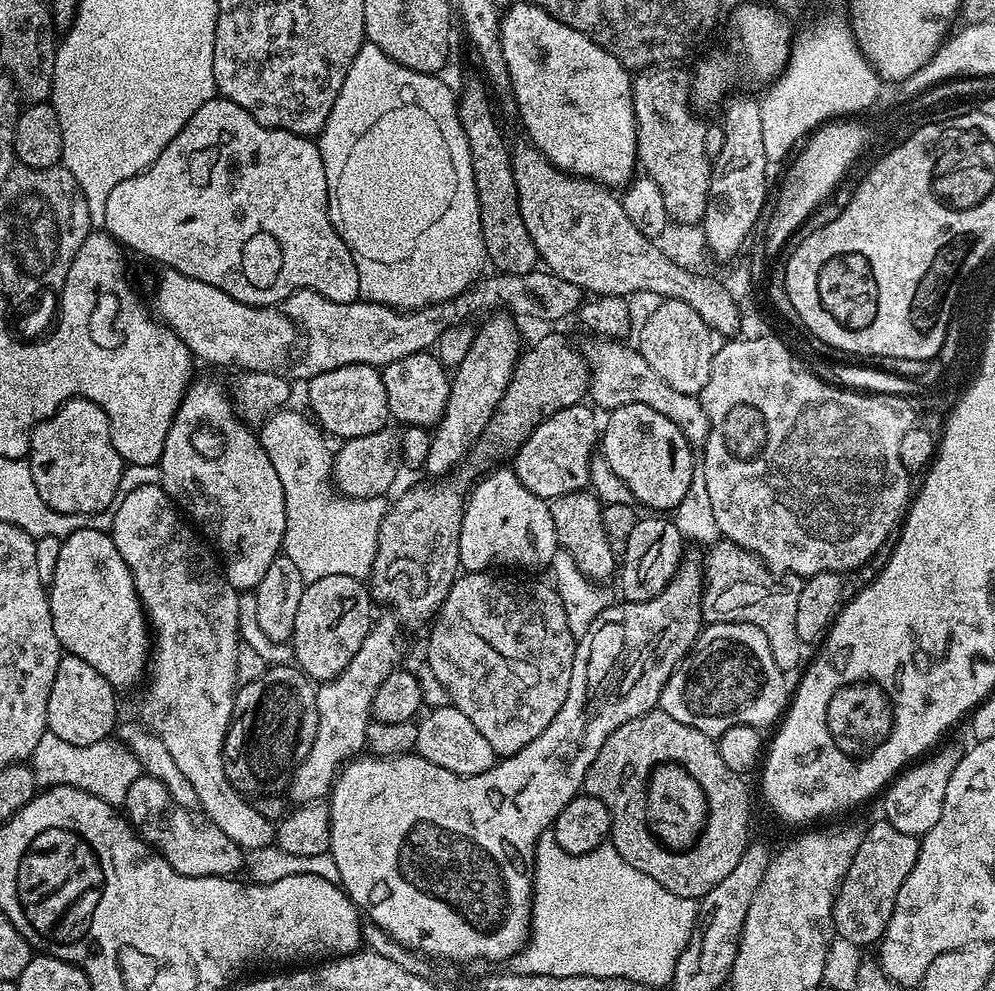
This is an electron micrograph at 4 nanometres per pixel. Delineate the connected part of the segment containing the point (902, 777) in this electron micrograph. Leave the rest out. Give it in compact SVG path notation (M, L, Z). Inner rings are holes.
M946 744L937 747L927 758L905 768L884 789L882 793L883 819L890 826L894 826L894 830L902 830L902 834L920 838L925 832L931 830L934 822L938 822L938 818L942 814L942 802L946 798L946 786L950 782L950 774L954 774L954 766L958 766L962 755L962 748L959 748L958 745Z

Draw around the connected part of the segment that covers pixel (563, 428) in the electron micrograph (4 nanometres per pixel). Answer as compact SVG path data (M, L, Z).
M581 402L550 414L515 449L514 471L522 486L541 498L579 492L589 487L588 461L598 444L596 416L587 403Z

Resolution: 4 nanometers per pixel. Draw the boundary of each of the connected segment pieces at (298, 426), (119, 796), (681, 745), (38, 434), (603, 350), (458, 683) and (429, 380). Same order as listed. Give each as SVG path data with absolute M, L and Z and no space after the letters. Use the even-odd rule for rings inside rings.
M290 409L273 411L258 430L264 453L282 482L287 516L282 545L284 554L294 562L308 584L330 574L365 579L371 573L376 557L377 538L388 509L387 499L331 494L329 482L333 453L318 436L319 429Z
M44 731L38 738L38 746L30 757L30 767L36 771L36 783L49 788L77 788L83 792L94 794L113 806L123 805L126 794L130 794L130 786L142 774L140 760L124 744L109 738L99 740L90 746L74 746L70 742L62 742L58 734Z
M653 710L647 712L644 716L639 716L622 726L618 726L618 730L614 730L614 734L610 734L610 738L606 738L606 742L602 742L602 750L598 750L598 758L594 758L594 762L590 762L590 770L586 770L586 778L582 788L587 795L602 800L606 810L610 810L610 818L612 819L610 844L616 847L614 849L615 855L621 856L627 864L634 866L639 872L645 872L650 878L654 878L654 882L658 882L663 888L673 892L675 896L703 898L710 890L714 890L714 886L718 886L718 882L722 882L722 878L726 878L726 874L730 874L730 870L734 870L734 866L738 866L738 858L742 858L742 854L748 849L750 843L748 827L752 820L750 792L745 786L738 788L738 794L736 794L734 792L736 786L732 782L732 820L730 820L728 810L724 810L718 804L712 804L710 826L716 826L716 836L718 838L724 836L722 838L722 858L716 850L704 850L706 836L704 836L703 842L696 844L697 849L694 851L696 856L670 858L670 855L665 852L669 845L668 840L662 836L662 832L656 824L648 824L644 828L640 824L640 822L644 822L644 818L626 818L626 822L624 822L622 820L624 804L616 804L618 800L604 800L610 798L614 790L624 786L624 776L628 772L632 772L632 770L652 770L652 762L664 760L664 758L678 758L678 760L686 762L690 766L690 770L706 786L706 790L710 790L709 786L720 786L718 776L722 774L720 770L725 768L726 762L722 762L722 754L716 749L716 740L709 736L707 732L694 730L690 726L670 718L670 714ZM644 722L648 726L646 732L650 728L658 730L658 734L654 734L656 736L654 740L648 740L650 734L644 734L644 726L642 726ZM738 808L740 808L740 820L738 820L738 814L736 814Z
M79 398L67 400L54 416L41 420L33 428L26 459L34 474L34 486L38 486L38 494L48 507L56 512L73 514L95 514L109 508L121 491L120 475L123 474L124 468L126 469L125 461L120 459L118 450L114 450L112 431L106 414L94 402Z
M596 338L593 341L593 344L588 348L588 352L586 348L586 359L590 365L590 400L592 396L593 401L591 400L591 403L593 405L601 404L604 410L611 410L627 404L645 404L662 414L666 414L666 418L670 418L670 422L674 422L684 431L684 436L690 444L703 446L707 442L708 419L696 396L687 396L681 392L672 391L663 378L652 369L650 362L646 362L646 358L635 347L627 348L627 343L607 338Z
M491 571L464 572L457 575L455 582L450 586L448 597L440 605L439 613L431 625L433 628L432 633L428 636L426 668L449 692L451 707L462 710L462 714L474 724L475 729L482 734L482 738L486 738L486 742L490 742L497 757L507 758L525 748L530 742L534 742L534 738L538 738L542 734L542 730L546 730L546 726L550 726L550 722L554 722L558 710L562 710L562 702L566 702L566 694L570 690L570 674L576 653L577 637L572 635L570 622L566 622L566 610L562 606L562 598L556 593L555 587L551 583L543 584L540 580L511 580L508 576L492 575Z
M419 352L387 364L381 371L386 386L388 413L409 427L435 427L443 416L451 388L447 371L441 366L439 357L433 353Z

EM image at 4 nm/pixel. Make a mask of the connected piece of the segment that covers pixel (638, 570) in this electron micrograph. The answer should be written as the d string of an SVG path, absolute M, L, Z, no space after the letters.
M648 514L648 517L637 519L634 530L630 533L630 542L626 542L626 550L618 564L620 576L620 592L625 601L640 604L643 600L653 600L666 587L685 555L682 537L666 519L659 520L659 515Z

